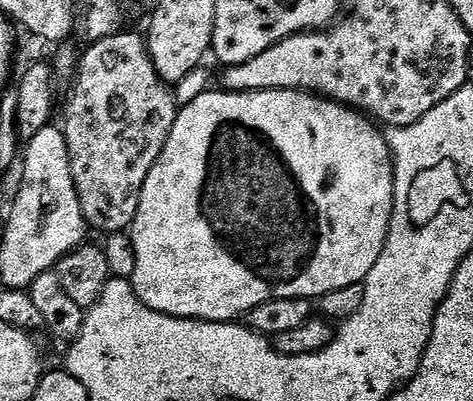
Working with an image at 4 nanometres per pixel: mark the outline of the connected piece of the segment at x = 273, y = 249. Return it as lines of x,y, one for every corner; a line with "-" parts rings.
208,89
201,96
195,98
190,104
182,106
177,113
177,120
167,137
167,145
163,145
163,153
159,153
159,161
147,173
147,181
141,190
141,200
137,216
133,218
131,236
133,235
133,276
131,282
133,293
137,295
139,301
143,301
151,309
155,309
164,315
174,315
180,319
202,319
212,323
231,323
248,316
255,305
263,305
263,301
272,299
290,299
291,297
303,297
314,301
327,293
335,293
335,289
347,289
347,285
356,283
364,284
369,278
371,269
375,269
375,261
385,248
387,233
391,225
393,216
393,157
389,149
389,144
385,142
385,136
366,116
360,111
354,111
352,107
347,107
343,103
334,103
328,97
322,97
316,93
306,93
304,91
227,91
224,89

